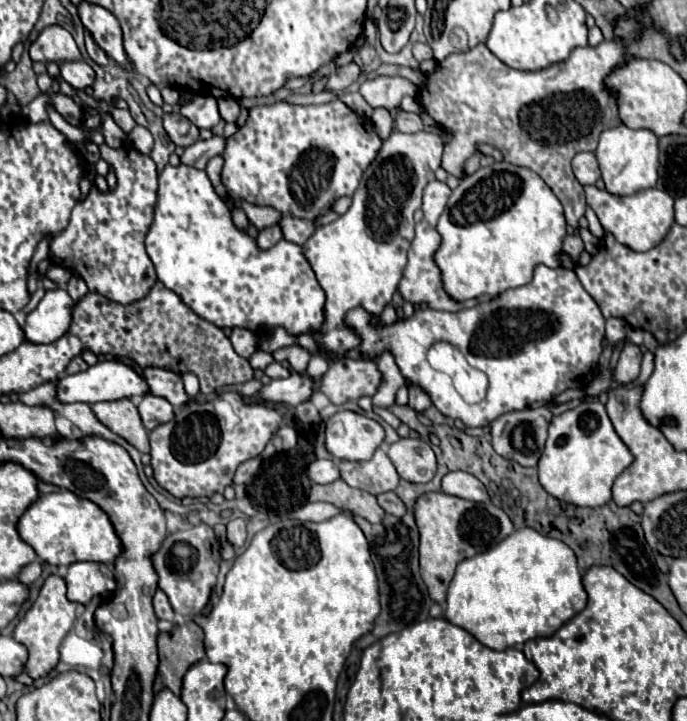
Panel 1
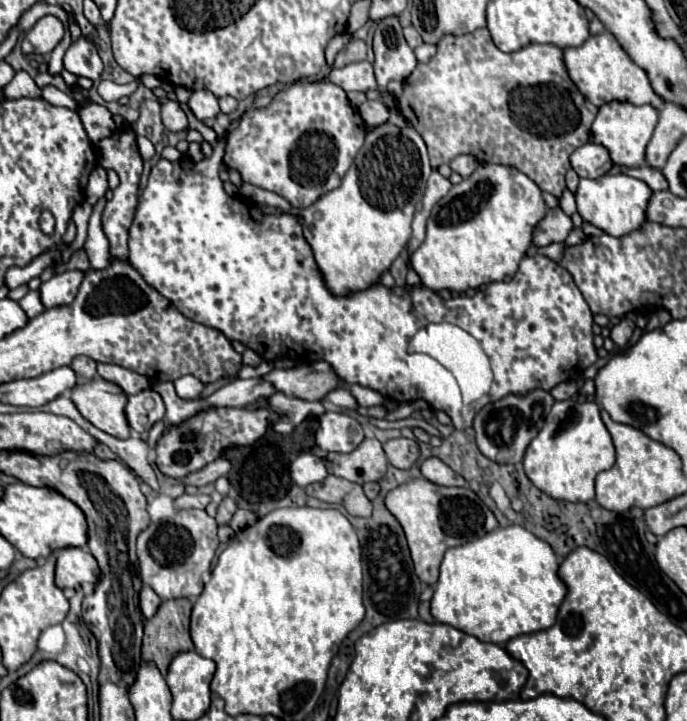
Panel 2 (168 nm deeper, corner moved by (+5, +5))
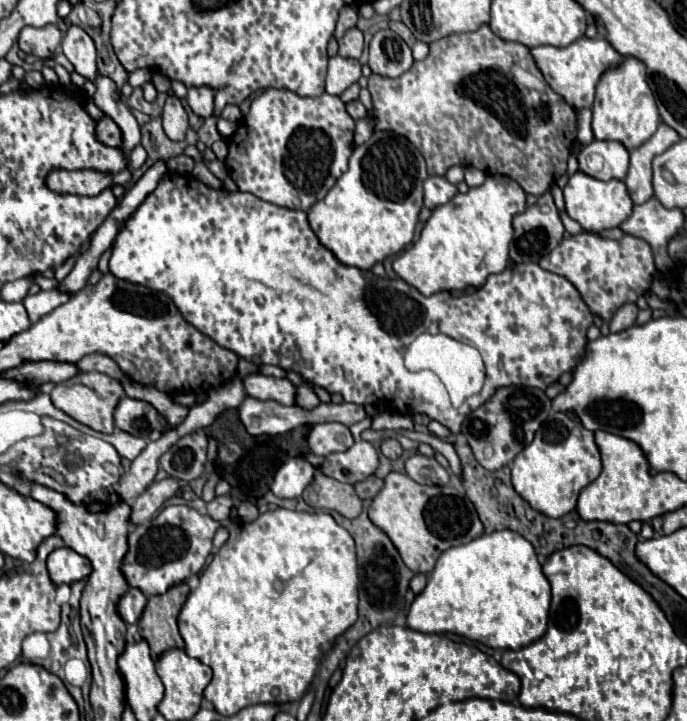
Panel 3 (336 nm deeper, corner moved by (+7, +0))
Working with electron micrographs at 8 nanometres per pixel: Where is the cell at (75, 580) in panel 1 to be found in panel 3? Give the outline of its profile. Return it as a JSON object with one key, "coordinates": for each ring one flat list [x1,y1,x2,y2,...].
{"coordinates":[[60,547,60,549,52,551,48,555,46,563,48,563,48,573,50,573,50,579,54,581,54,585,60,585,60,583,70,585,74,581,82,581,92,571,88,559,78,555,70,547]]}

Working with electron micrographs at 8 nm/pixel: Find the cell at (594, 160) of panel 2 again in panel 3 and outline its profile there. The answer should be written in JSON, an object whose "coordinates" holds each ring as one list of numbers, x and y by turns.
{"coordinates":[[592,141,578,157,580,171,594,179,624,179,628,173,628,149,616,141]]}

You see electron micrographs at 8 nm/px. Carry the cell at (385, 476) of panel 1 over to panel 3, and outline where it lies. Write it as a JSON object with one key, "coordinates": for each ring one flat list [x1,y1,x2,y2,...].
{"coordinates":[[356,441,348,451,330,453,324,457,322,473,342,481,342,483,358,483,370,477,378,469,378,453,368,441]]}

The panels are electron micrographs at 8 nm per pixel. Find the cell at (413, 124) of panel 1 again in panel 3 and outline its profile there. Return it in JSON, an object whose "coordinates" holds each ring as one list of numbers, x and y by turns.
{"coordinates":[[356,99,356,101,350,101,350,103,346,103,346,111,348,111,348,115,352,117,352,119,364,119,366,117,366,107]]}

